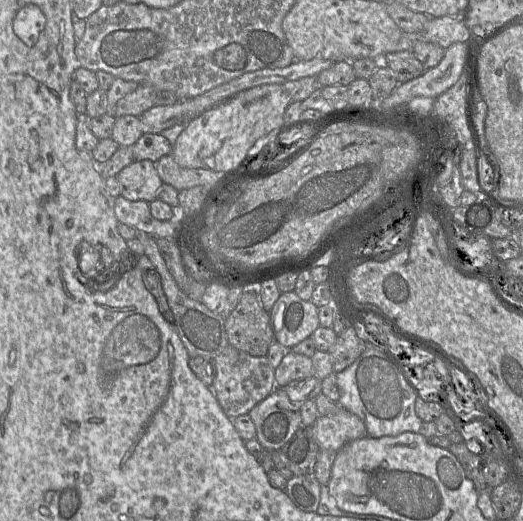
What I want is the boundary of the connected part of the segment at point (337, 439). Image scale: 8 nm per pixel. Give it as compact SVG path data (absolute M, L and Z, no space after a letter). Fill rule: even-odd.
M345 408L335 414L318 416L311 426L319 449L339 451L345 444L368 436L365 424Z

